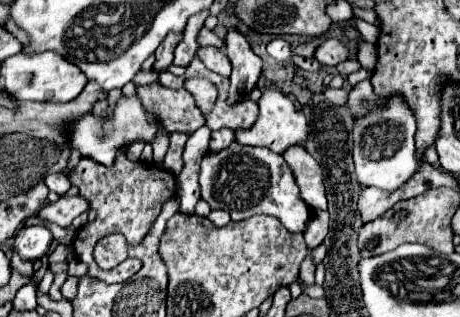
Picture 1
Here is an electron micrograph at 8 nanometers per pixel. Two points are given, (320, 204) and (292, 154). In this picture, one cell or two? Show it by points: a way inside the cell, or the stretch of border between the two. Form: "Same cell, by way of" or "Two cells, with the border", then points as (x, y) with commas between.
Same cell, by way of (304, 179)

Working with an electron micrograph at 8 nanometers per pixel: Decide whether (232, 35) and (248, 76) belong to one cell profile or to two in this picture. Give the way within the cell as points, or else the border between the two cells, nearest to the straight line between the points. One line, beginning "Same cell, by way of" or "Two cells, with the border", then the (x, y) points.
Same cell, by way of (243, 57)

